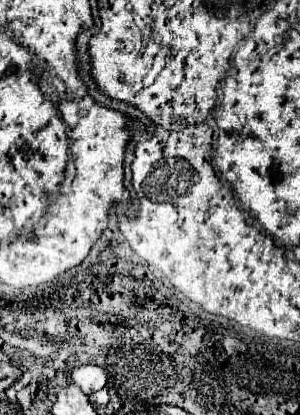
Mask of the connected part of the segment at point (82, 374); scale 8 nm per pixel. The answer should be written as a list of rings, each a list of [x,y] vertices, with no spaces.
[[[86,364],[86,366],[80,366],[72,372],[72,382],[78,384],[86,396],[90,396],[106,386],[106,374],[100,366]]]

